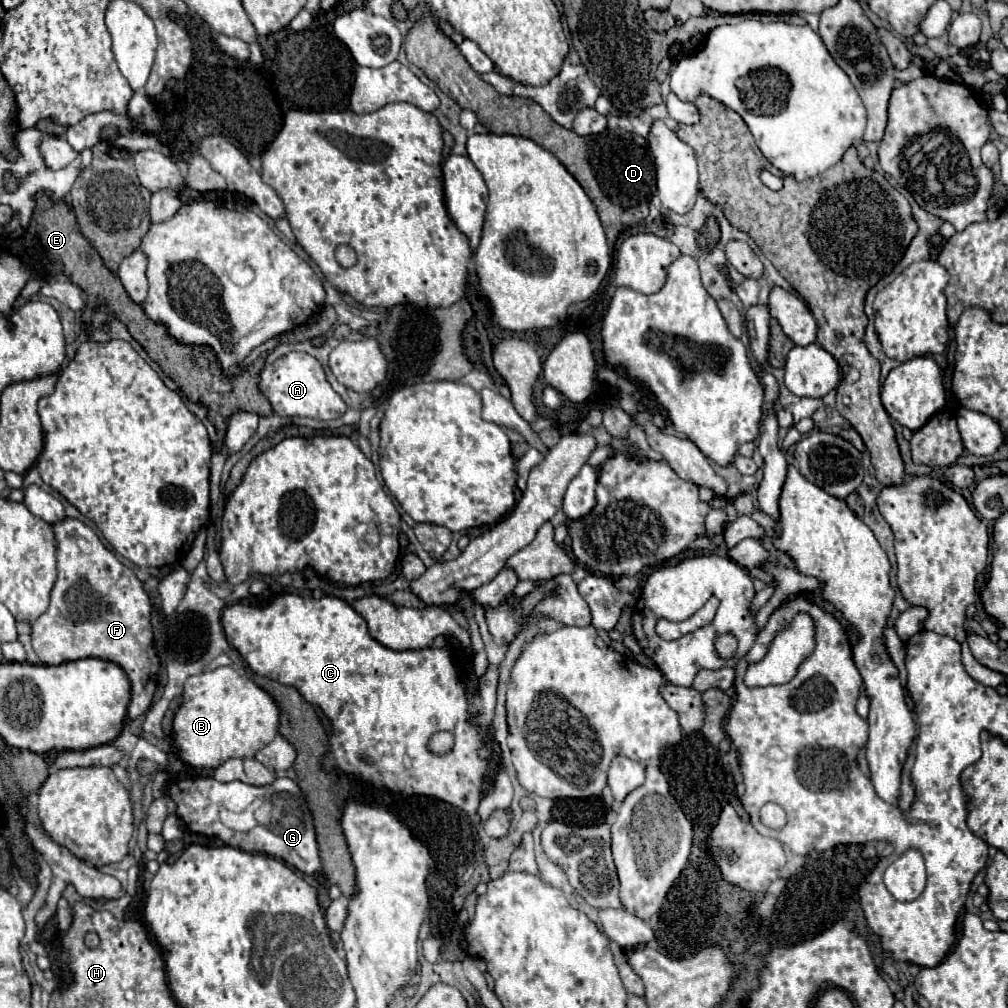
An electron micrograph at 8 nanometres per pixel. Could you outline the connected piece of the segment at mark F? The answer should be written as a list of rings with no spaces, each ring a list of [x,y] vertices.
[[[66,517],[62,521],[56,521],[52,525],[52,531],[56,537],[58,581],[52,589],[48,611],[32,623],[32,647],[44,665],[60,665],[66,661],[86,657],[98,657],[120,665],[132,683],[132,701],[128,705],[128,717],[136,719],[142,713],[146,713],[152,703],[154,689],[150,689],[148,685],[156,681],[160,669],[160,661],[152,643],[150,599],[142,589],[142,583],[136,579],[136,575],[128,567],[124,567],[110,549],[102,545],[94,529],[90,529],[78,519]]]

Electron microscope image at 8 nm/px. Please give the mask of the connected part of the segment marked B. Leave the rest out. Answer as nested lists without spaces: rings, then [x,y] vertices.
[[[218,667],[186,679],[184,699],[174,715],[174,745],[184,763],[216,769],[224,759],[254,757],[278,735],[278,717],[280,711],[274,699],[252,679],[232,667]]]

